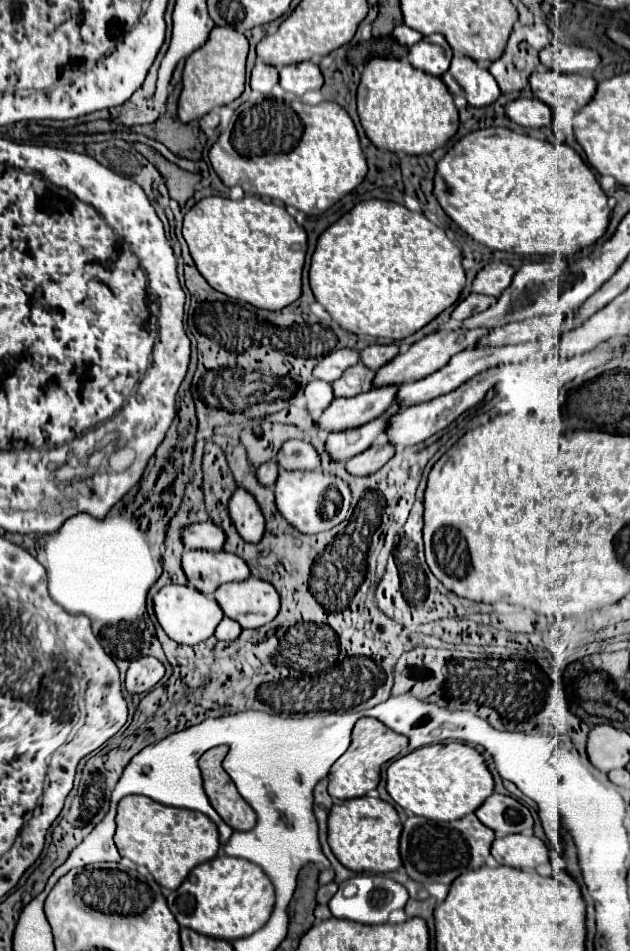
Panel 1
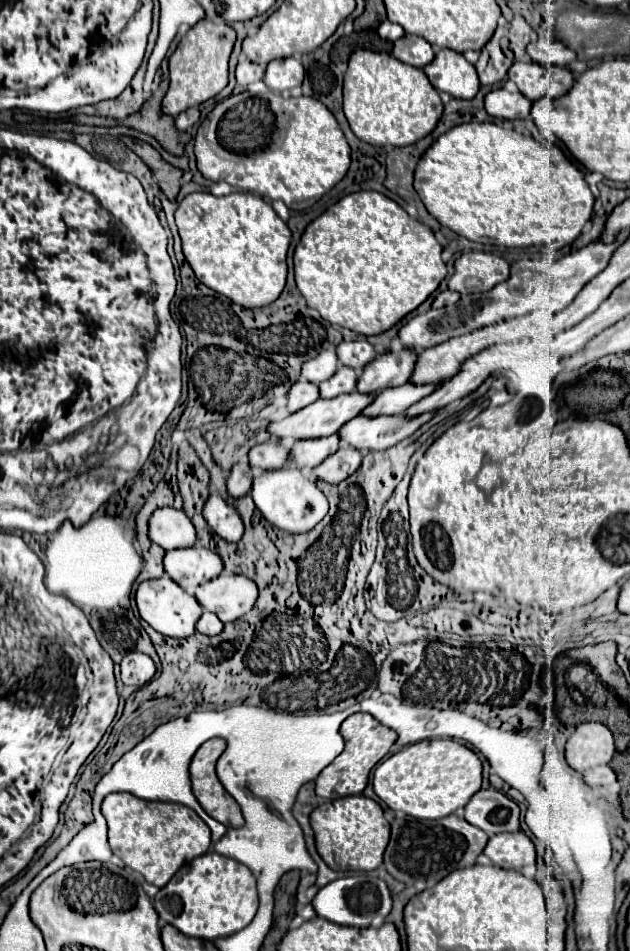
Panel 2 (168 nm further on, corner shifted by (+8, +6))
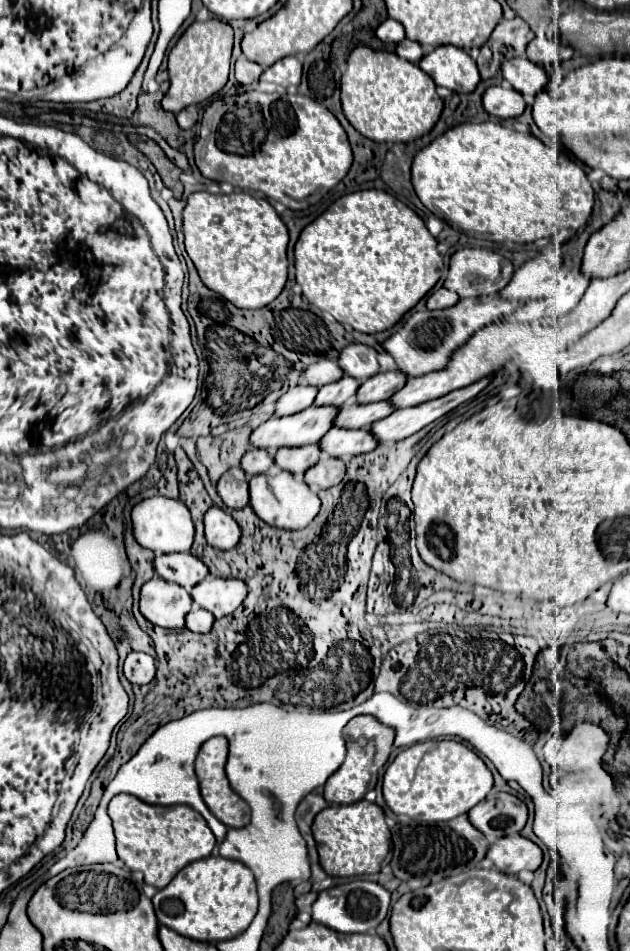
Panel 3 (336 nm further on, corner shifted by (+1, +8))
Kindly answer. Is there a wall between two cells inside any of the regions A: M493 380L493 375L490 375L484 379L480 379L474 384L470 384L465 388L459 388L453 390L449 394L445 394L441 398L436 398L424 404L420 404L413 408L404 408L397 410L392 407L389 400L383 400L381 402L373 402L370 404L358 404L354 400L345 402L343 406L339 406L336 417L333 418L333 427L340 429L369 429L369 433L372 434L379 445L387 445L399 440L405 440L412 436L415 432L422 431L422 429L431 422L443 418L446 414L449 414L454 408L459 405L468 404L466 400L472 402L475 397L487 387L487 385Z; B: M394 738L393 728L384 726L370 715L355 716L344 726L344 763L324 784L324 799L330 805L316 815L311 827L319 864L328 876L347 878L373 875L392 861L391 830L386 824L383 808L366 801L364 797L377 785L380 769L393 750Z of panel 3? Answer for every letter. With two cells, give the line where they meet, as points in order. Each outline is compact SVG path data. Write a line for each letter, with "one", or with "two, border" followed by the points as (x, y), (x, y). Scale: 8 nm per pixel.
A: two, border (395, 409), (376, 420), (369, 428)
B: two, border (363, 799), (354, 803), (330, 804)

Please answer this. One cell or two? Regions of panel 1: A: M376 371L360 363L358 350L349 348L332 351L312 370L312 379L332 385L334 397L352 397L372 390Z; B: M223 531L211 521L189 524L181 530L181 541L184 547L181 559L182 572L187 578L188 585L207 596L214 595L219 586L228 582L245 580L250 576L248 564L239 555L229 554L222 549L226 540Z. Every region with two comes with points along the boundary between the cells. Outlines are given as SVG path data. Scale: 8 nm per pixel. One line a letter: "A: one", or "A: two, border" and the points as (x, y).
A: two, border (359, 363), (351, 365), (332, 385)
B: two, border (184, 549), (203, 549), (222, 549)

